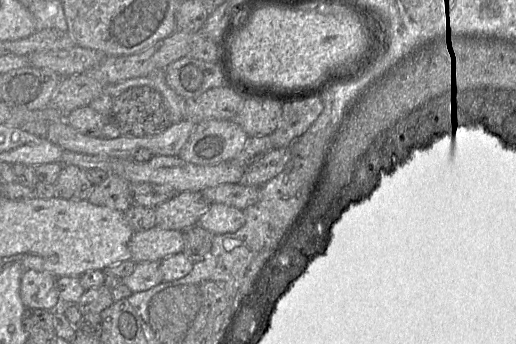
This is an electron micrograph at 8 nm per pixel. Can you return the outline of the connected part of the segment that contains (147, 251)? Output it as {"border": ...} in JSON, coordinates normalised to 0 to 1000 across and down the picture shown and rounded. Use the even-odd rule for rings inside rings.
{"border":[[[298,657],[287,669],[262,672],[250,701],[254,756],[264,765],[312,759],[357,724],[357,677],[347,669]]]}

